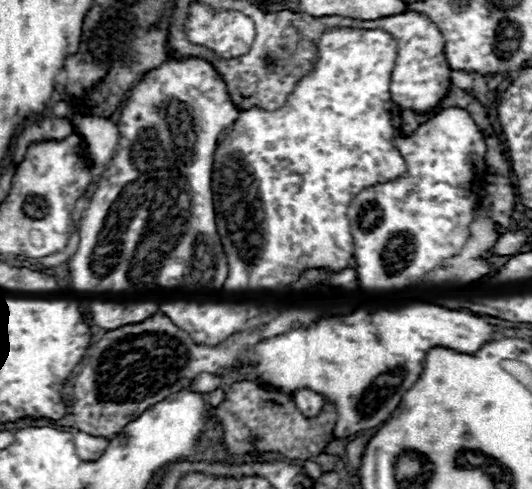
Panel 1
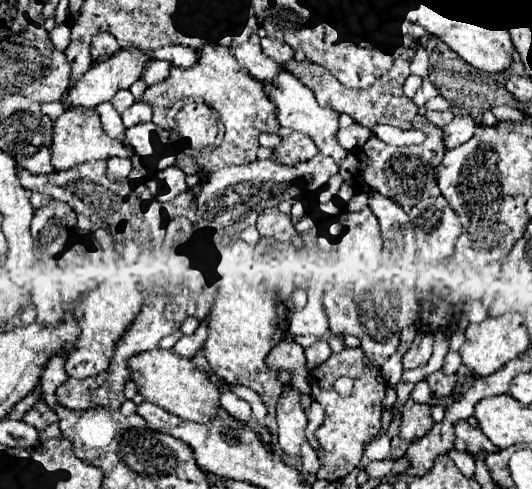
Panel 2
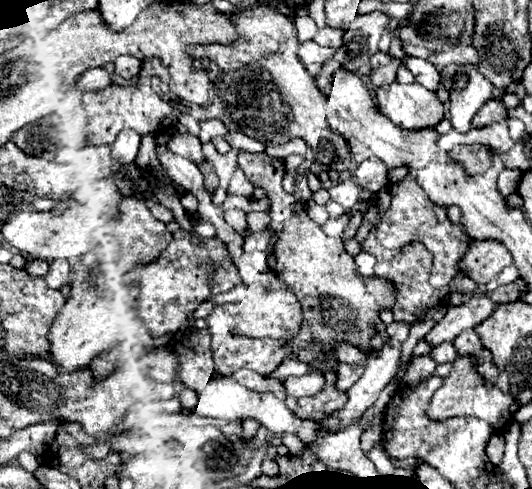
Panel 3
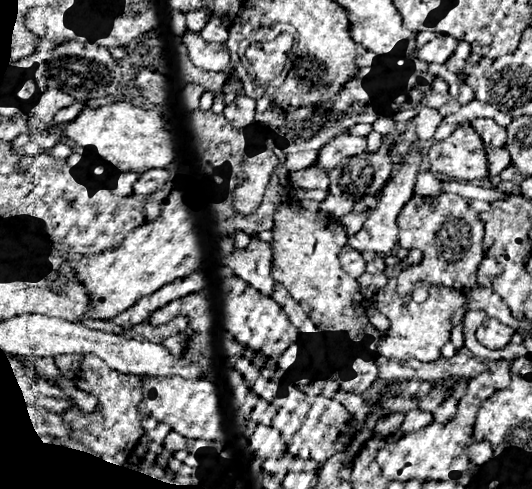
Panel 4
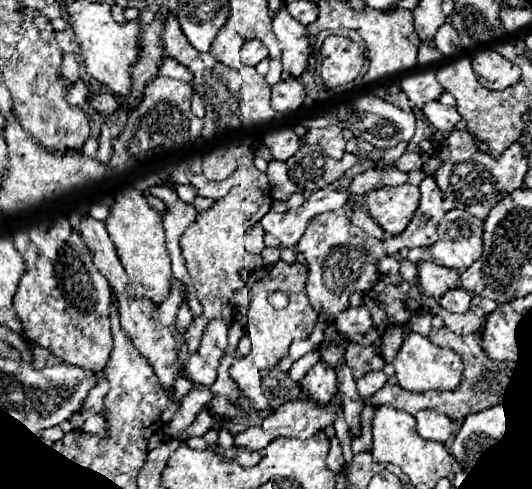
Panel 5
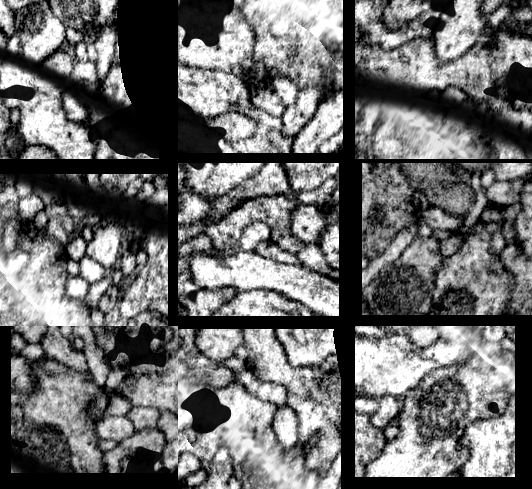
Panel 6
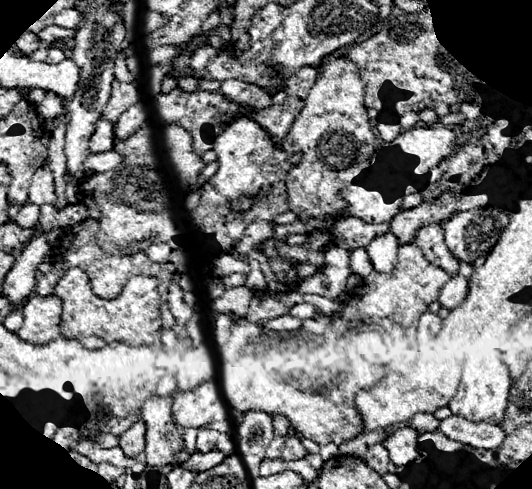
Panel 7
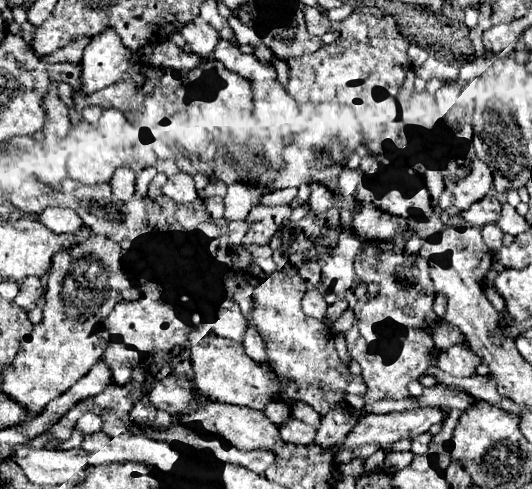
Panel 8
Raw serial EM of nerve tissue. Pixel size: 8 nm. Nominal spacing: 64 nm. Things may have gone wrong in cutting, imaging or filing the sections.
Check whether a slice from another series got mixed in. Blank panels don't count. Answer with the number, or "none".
1

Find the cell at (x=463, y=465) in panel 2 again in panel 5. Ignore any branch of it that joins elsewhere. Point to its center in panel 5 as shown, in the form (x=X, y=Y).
(x=335, y=463)

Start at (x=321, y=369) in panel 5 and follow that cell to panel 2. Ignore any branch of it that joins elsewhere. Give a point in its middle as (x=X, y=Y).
(x=417, y=423)

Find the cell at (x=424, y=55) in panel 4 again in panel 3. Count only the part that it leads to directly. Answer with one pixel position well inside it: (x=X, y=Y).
(x=332, y=38)

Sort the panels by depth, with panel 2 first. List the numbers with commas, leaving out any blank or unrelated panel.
2, 5, 4, 8, 6, 3, 7

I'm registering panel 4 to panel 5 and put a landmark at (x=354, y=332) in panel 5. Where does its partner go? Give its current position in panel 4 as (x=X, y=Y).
(x=493, y=278)

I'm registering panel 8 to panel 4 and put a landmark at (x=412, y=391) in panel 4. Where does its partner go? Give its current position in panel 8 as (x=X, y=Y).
(x=389, y=430)

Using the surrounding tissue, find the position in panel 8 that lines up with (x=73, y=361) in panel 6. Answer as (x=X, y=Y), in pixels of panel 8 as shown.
(x=245, y=64)

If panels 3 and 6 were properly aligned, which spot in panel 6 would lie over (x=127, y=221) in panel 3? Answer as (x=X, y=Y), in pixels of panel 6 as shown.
(x=476, y=379)

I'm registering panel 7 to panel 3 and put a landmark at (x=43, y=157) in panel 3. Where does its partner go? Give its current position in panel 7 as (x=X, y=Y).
(x=471, y=209)

